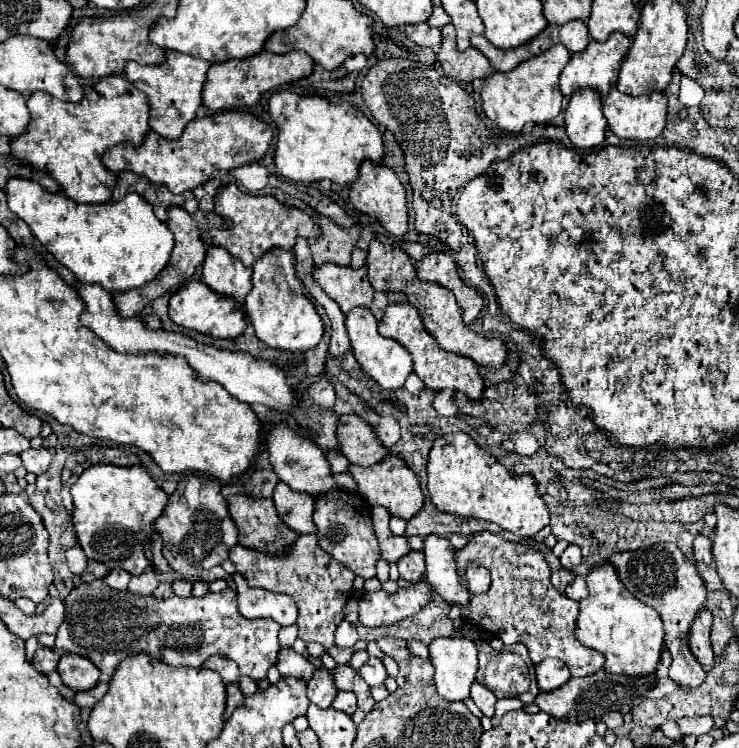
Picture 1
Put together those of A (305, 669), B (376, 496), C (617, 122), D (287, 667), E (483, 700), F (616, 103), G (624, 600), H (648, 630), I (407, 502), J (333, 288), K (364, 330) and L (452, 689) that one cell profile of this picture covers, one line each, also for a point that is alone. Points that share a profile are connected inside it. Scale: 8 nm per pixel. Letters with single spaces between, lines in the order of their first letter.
A D
B I
C F
E
G H
J
K
L

